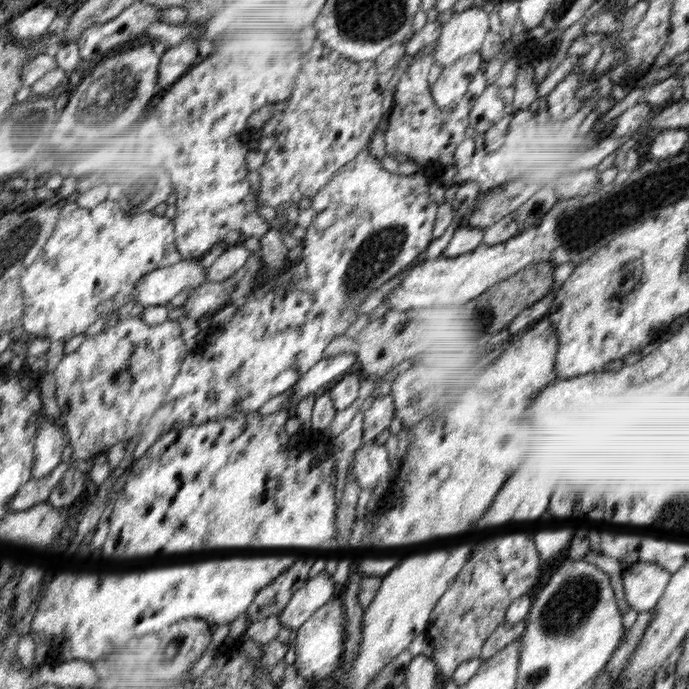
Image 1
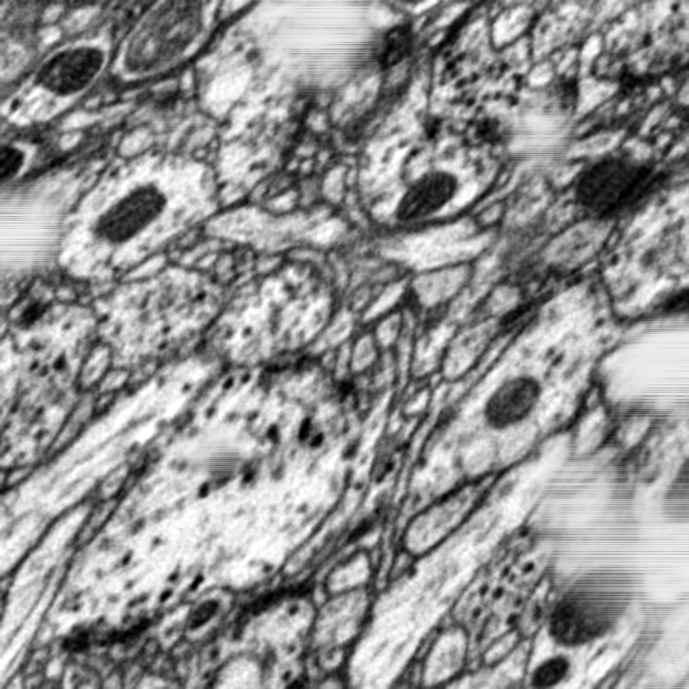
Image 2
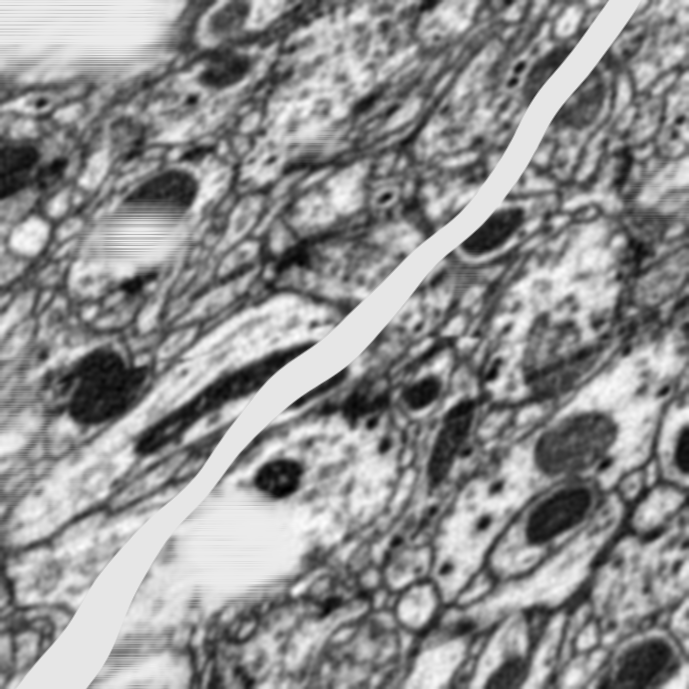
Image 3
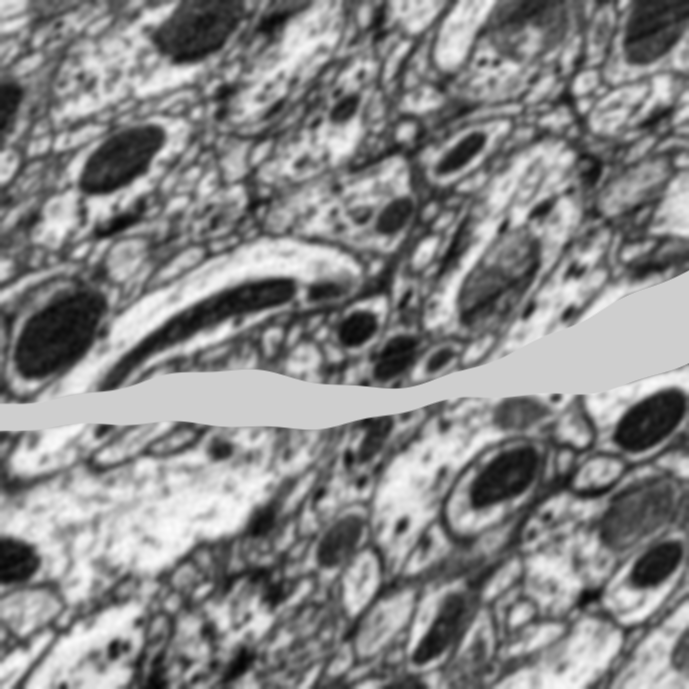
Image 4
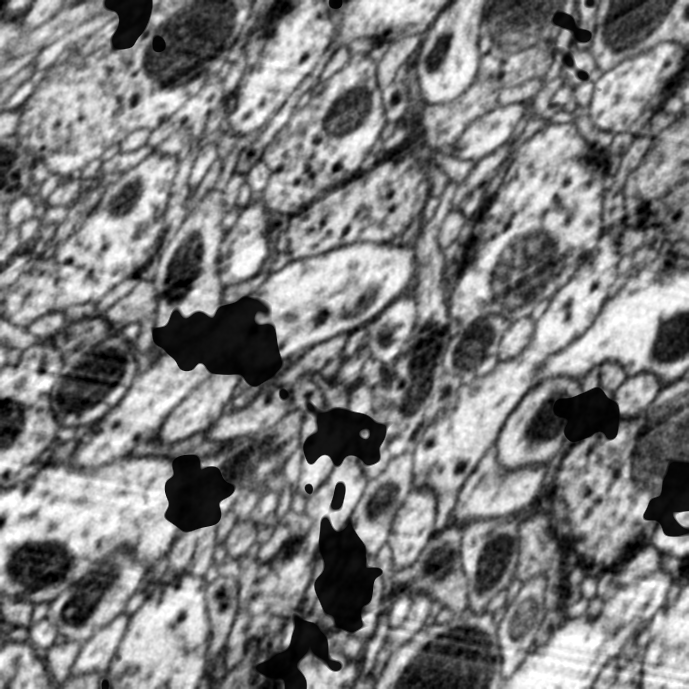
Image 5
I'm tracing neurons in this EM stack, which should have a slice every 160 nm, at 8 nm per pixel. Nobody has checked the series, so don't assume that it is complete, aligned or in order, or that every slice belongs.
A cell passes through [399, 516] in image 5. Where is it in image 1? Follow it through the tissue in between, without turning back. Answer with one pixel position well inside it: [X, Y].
[316, 591]

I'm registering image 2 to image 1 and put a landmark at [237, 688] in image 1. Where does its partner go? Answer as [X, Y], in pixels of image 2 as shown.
[260, 659]

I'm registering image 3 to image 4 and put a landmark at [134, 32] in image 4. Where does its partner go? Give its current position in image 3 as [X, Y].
[160, 83]

